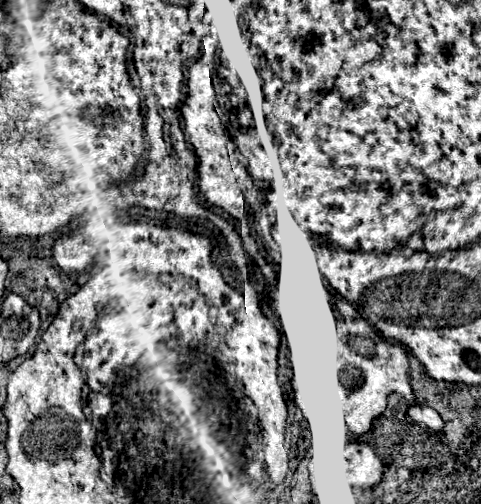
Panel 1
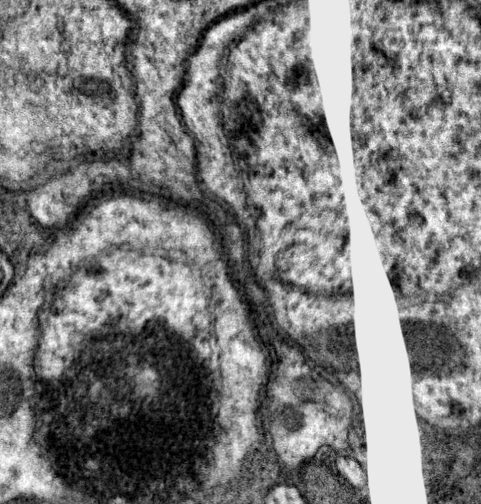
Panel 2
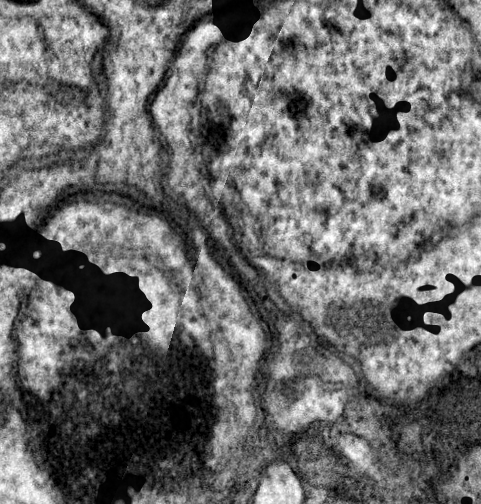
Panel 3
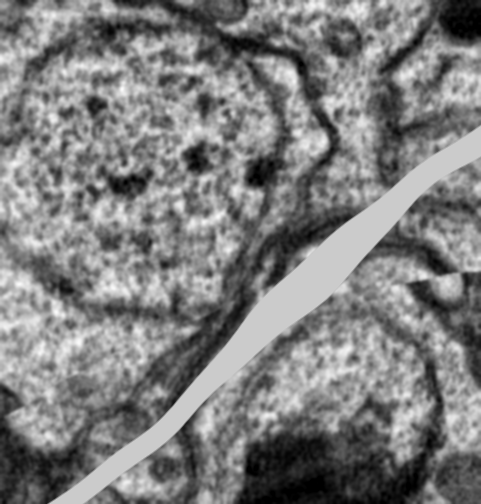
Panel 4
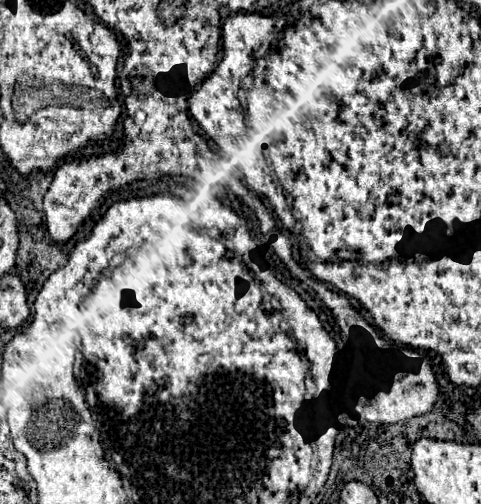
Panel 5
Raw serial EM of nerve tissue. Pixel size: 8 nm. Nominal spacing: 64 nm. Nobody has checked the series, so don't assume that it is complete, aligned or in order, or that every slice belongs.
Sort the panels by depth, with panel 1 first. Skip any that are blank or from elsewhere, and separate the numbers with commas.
1, 2, 3, 4, 5

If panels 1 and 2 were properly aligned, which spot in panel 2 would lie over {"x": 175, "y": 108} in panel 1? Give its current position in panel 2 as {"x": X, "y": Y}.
{"x": 172, "y": 97}

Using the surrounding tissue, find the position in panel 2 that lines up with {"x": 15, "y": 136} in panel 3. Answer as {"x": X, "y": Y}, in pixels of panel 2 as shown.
{"x": 40, "y": 125}

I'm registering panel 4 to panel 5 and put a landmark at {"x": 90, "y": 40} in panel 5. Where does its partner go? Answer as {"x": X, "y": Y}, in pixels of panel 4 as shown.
{"x": 425, "y": 64}

